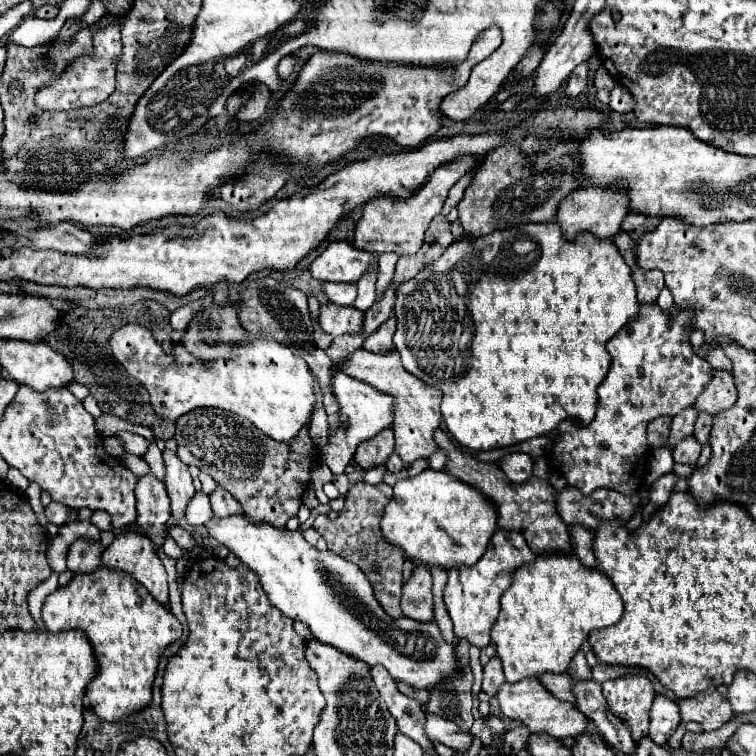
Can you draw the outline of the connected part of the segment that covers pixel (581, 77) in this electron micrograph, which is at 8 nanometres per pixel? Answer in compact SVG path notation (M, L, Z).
M585 61L583 65L579 65L579 67L571 73L571 77L569 77L569 81L567 81L567 87L565 87L565 91L563 91L563 95L565 95L567 99L577 99L577 97L585 91L585 87L587 87L587 65L589 65L589 61Z

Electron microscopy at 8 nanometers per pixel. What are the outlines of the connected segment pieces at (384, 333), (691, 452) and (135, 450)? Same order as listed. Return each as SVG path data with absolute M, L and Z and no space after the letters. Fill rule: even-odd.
M391 315L375 333L365 337L363 349L371 353L389 353L395 349L393 345L393 333L395 333L395 317Z
M687 437L687 441L681 441L675 449L673 449L673 459L675 463L683 463L683 465L695 465L701 453L701 445L699 441L695 441L695 437Z
M123 431L119 433L121 437L121 443L123 443L123 449L127 453L133 453L133 455L139 455L143 457L147 453L147 447L149 447L149 441L143 439L141 435L135 435L135 433L129 433L129 431Z

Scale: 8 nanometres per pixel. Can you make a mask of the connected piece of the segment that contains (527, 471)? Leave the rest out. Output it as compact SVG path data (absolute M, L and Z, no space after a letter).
M511 453L503 457L501 469L511 483L523 485L527 479L533 477L533 459L525 453Z

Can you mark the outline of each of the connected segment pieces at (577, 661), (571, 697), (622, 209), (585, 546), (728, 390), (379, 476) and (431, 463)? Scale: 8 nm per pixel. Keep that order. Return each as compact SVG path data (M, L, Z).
M583 649L577 653L577 657L571 661L571 665L569 665L569 671L567 671L571 677L575 677L575 679L579 679L579 681L583 681L583 679L589 679L591 677L591 667L587 665L587 661L585 661L585 653L583 653Z
M567 673L563 675L541 675L539 681L561 701L569 701L571 705L575 705L575 693L573 693L573 681Z
M587 187L571 191L557 209L555 223L561 227L565 241L575 241L581 231L589 231L595 239L613 239L619 231L621 221L627 217L627 195L617 189L603 189L603 187Z
M571 527L571 545L573 545L573 553L575 557L579 557L579 561L587 567L593 569L595 567L595 555L593 555L593 539L595 533L593 531L585 531L583 527Z
M717 369L717 371L713 371L711 385L707 385L707 389L697 397L693 407L697 411L717 415L721 411L731 409L735 405L735 401L737 401L737 389L735 389L731 373Z
M379 465L379 467L371 467L371 469L365 471L363 481L369 483L369 485L377 485L377 483L383 481L383 475L385 475L385 473L387 473L387 469L385 469L383 465Z
M442 450L436 451L431 457L428 458L428 467L437 471L444 468L448 460L445 452Z

